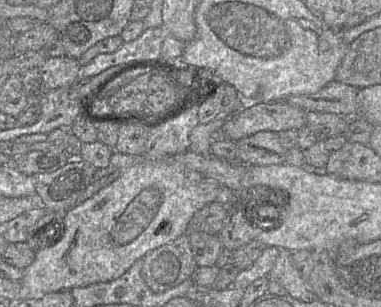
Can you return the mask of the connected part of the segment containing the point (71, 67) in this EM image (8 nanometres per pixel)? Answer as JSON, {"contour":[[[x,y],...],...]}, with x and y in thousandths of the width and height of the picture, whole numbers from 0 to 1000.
{"contour":[[[181,182],[123,189],[100,228],[123,293],[194,280],[207,264],[210,212]]]}

